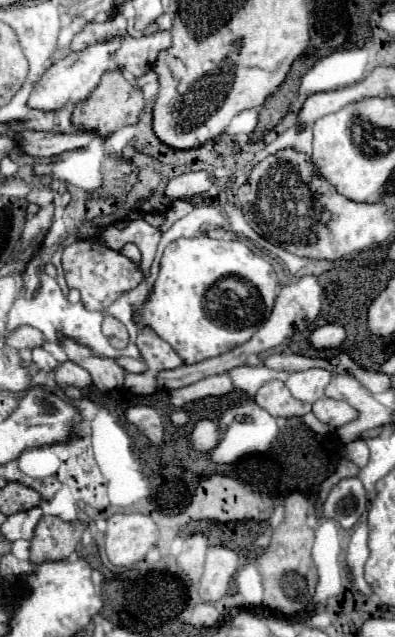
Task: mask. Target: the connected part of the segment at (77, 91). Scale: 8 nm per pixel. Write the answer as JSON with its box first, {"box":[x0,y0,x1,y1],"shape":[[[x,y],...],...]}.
{"box":[27,38,121,112],"shape":[[[109,38],[105,42],[97,42],[81,52],[71,52],[67,58],[53,64],[41,76],[41,80],[33,86],[27,106],[35,108],[35,110],[43,110],[43,112],[57,112],[57,110],[63,110],[65,106],[87,100],[111,64],[111,52],[115,52],[119,46],[121,46],[121,38]]]}

